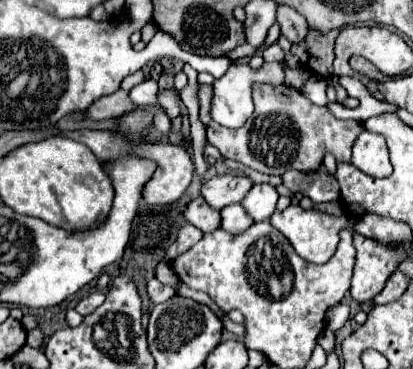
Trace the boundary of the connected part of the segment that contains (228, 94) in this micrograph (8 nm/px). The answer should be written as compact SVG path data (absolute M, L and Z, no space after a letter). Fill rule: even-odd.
M238 62L228 68L228 72L214 80L212 84L212 104L210 104L210 118L226 128L240 128L250 116L252 116L252 88L256 84L272 84L278 86L284 82L284 70L288 68L288 62L264 62L262 68L254 70L248 66L248 62Z

